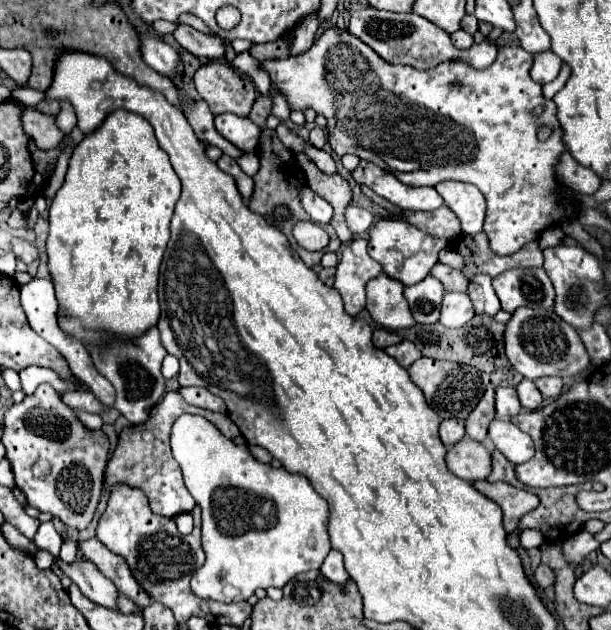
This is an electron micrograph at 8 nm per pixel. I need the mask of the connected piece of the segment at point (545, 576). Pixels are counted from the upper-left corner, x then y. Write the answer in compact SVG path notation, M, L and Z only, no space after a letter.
M540 564L540 566L536 568L534 578L536 578L536 582L538 582L540 588L546 588L546 586L552 586L552 584L554 584L554 572L552 572L552 568L548 568L548 566L544 566L544 564Z

